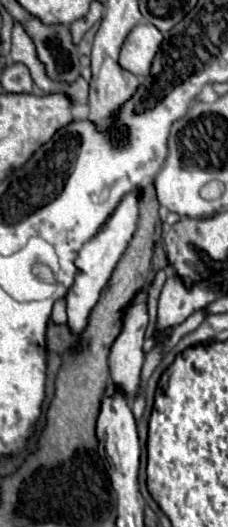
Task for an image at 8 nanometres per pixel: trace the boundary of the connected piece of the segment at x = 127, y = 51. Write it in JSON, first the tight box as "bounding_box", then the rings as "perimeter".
{"bounding_box":[120,25,162,75],"perimeter":[[[136,25],[120,49],[120,65],[134,75],[148,75],[160,43],[162,33],[154,25]]]}

